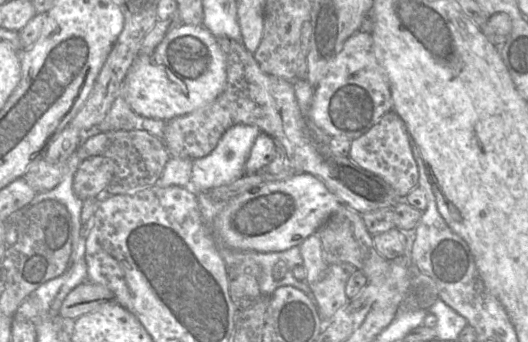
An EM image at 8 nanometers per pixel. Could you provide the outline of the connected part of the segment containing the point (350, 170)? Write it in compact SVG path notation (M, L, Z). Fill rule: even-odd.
M218 37L218 44L226 60L227 83L224 91L207 105L182 116L166 121L162 141L171 156L190 158L192 160L208 155L217 145L221 136L230 127L237 124L253 125L261 132L271 136L285 149L288 157L288 167L295 173L309 173L321 180L327 189L333 193L342 205L363 214L381 208L391 207L404 199L400 199L393 187L380 176L365 170L350 157L341 156L330 148L330 145L318 138L309 127L308 121L300 110L295 96L293 81L285 80L265 73L241 41L227 37Z

